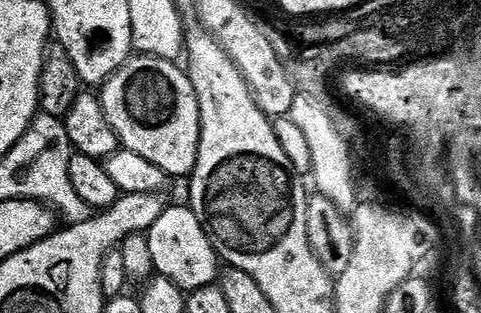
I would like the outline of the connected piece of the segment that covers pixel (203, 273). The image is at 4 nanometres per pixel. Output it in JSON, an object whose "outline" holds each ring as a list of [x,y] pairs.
{"outline":[[[177,205],[174,209],[173,206],[165,208],[163,215],[159,215],[157,222],[150,227],[147,236],[151,243],[154,270],[160,276],[171,279],[171,283],[175,283],[180,289],[192,291],[207,287],[218,280],[219,258],[213,250],[205,226],[199,223],[192,208],[182,205]]]}

